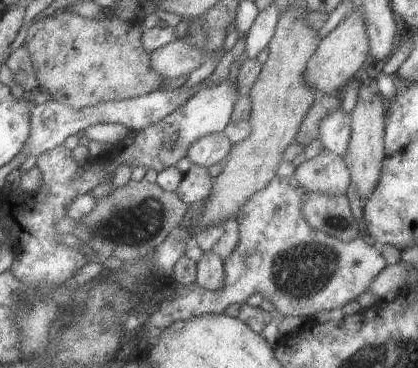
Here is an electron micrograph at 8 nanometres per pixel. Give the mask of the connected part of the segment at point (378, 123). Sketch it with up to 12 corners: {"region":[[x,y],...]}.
{"region":[[371,83],[351,109],[343,160],[359,198],[376,185],[385,112]]}

